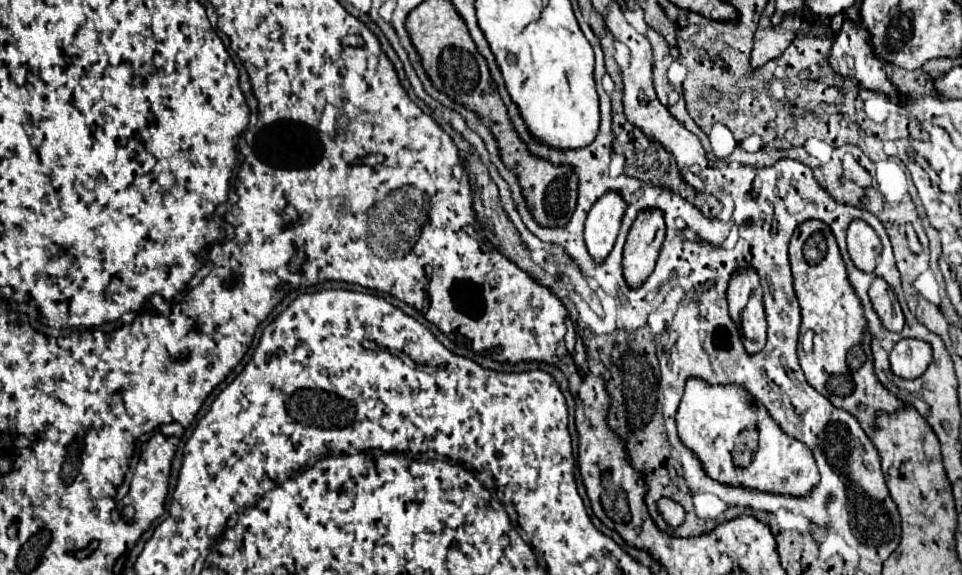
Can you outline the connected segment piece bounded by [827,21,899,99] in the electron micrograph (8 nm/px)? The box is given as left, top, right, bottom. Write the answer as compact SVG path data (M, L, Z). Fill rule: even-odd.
M845 21L841 27L841 33L835 37L833 47L831 47L831 55L827 57L827 61L831 63L831 69L835 71L835 75L845 77L845 79L855 79L863 89L871 89L877 93L883 93L887 97L899 97L899 89L889 81L889 77L885 75L883 63L873 55L871 45L869 45L869 33L865 29L861 29L859 25Z

